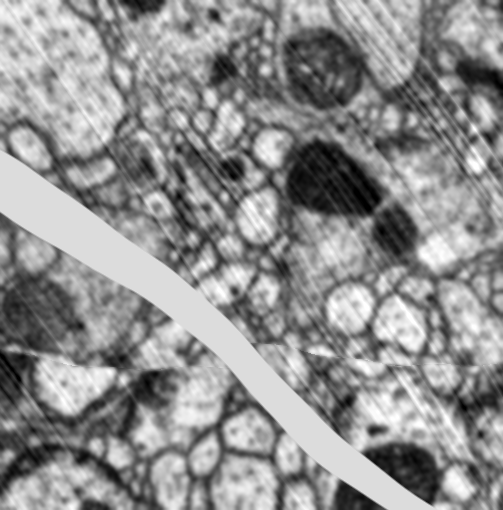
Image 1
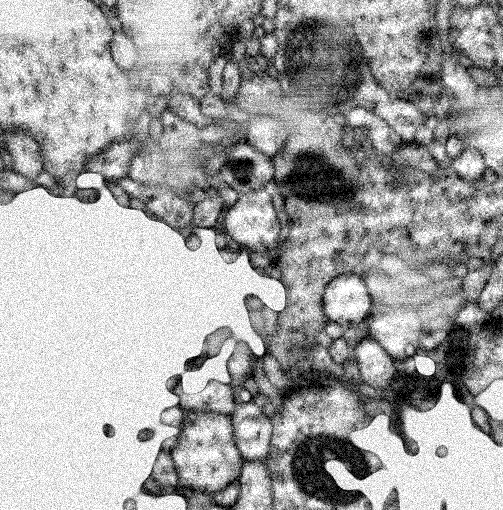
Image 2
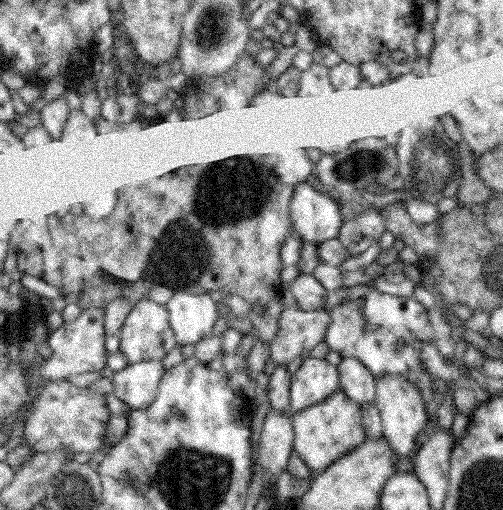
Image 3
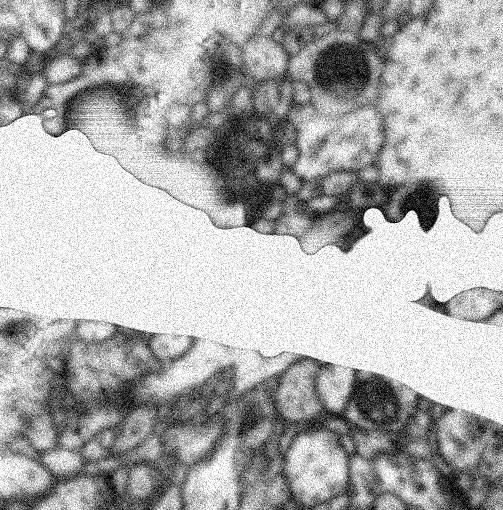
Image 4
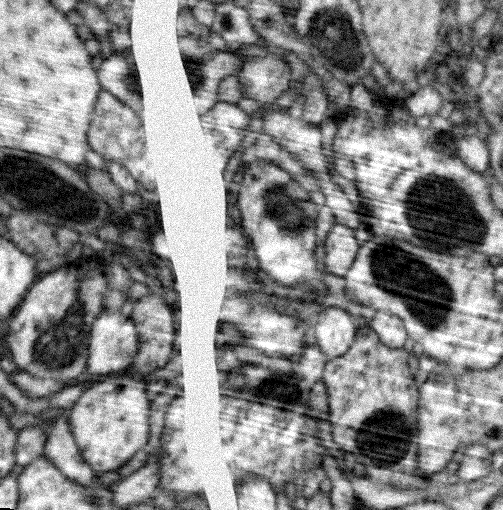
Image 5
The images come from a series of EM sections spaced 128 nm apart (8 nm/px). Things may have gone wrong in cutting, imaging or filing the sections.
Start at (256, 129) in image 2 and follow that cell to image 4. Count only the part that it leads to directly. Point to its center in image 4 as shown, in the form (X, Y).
(264, 59)

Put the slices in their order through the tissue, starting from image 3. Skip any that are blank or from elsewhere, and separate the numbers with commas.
3, 1, 2, 5, 4

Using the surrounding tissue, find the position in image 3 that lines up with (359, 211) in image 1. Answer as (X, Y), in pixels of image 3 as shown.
(212, 227)

